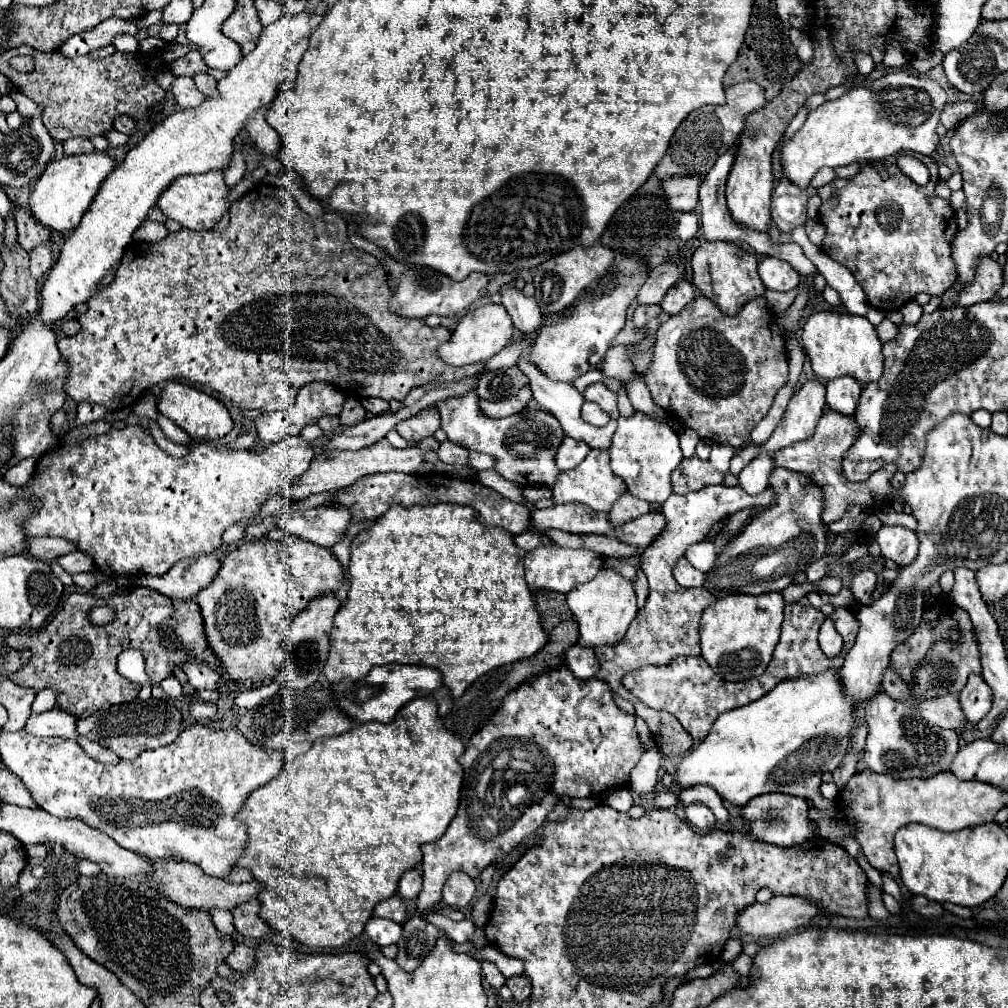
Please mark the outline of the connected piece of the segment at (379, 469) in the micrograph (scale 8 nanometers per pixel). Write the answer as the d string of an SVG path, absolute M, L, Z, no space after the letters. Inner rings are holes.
M425 437L409 449L395 449L387 439L381 439L379 443L363 447L359 451L343 451L343 453L335 453L335 455L317 455L311 461L311 467L307 469L307 473L289 491L283 491L281 495L291 497L291 499L305 499L313 493L337 491L337 489L349 487L357 479L361 479L363 475L369 475L369 473L389 473L389 471L415 473L419 469L419 465L423 463L423 453L427 449L437 449L437 447L439 447L439 441L435 437Z

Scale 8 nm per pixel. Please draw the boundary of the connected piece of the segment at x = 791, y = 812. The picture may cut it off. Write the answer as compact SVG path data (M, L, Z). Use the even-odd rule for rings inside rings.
M767 793L755 797L747 807L743 807L743 817L751 821L751 831L759 837L759 841L769 841L773 845L799 845L807 837L811 837L811 829L807 827L807 811L809 805L801 797Z

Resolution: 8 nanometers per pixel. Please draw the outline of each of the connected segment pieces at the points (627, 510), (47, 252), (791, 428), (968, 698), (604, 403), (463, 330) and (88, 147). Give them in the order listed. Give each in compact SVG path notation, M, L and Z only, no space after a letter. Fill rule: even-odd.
M625 491L611 507L609 511L609 519L613 525L623 525L625 521L637 519L641 515L649 513L649 503L645 503L643 499L631 495L629 491Z
M49 241L49 243L41 243L39 247L35 247L29 255L31 255L31 265L29 265L29 271L35 279L43 277L51 265L53 265L53 249L55 249L55 243Z
M819 379L805 381L799 391L789 399L787 411L773 431L771 439L761 445L761 451L779 451L795 441L807 439L813 435L825 409L825 385Z
M971 675L967 685L959 693L959 703L965 713L965 719L971 725L977 725L991 709L991 689L987 687L981 675Z
M593 383L591 387L585 389L583 397L585 397L585 401L597 403L597 405L609 415L609 419L617 419L617 417L619 417L617 395L615 395L605 383Z
M489 303L489 305L479 305L475 309L471 309L455 327L453 337L449 339L449 343L439 347L439 357L449 363L449 365L469 365L469 363L477 363L477 361L487 361L491 359L495 353L499 353L503 347L507 347L513 341L513 321L507 315L503 305L497 303Z
M71 137L65 141L65 155L77 155L77 153L91 153L93 143L85 137Z

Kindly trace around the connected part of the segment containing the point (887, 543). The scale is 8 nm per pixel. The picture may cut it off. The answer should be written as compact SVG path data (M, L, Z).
M881 525L875 541L879 543L881 555L895 561L899 567L907 567L915 561L919 551L917 533L903 525Z

